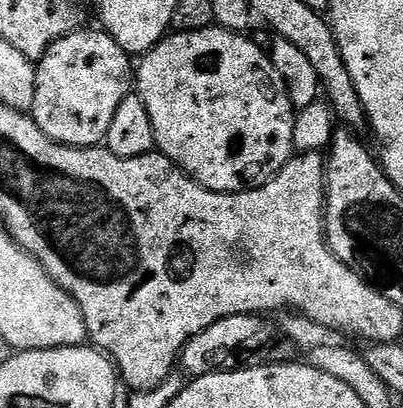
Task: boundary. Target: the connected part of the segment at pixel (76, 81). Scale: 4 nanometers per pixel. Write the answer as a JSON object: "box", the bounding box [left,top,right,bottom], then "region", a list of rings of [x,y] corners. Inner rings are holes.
{"box":[30,27,132,149],"region":[[[84,27],[57,39],[37,62],[37,91],[30,116],[51,141],[75,145],[78,149],[102,146],[117,106],[132,92],[131,61],[115,39],[99,27]]]}

